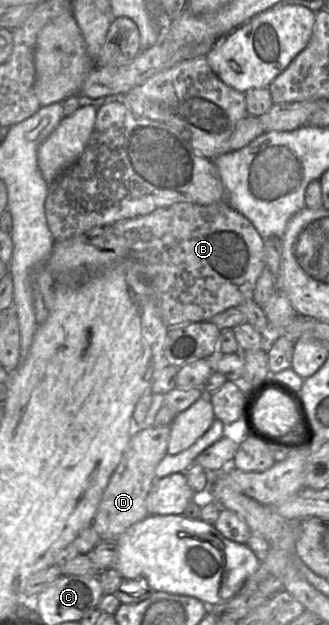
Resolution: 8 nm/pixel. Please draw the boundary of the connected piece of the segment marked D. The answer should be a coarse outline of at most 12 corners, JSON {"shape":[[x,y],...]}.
{"shape":[[170,425],[133,431],[91,525],[115,540],[149,515]]}

